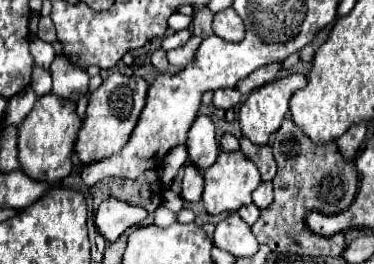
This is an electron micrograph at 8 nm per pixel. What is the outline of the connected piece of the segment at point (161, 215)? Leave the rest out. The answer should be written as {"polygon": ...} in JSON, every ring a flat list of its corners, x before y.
{"polygon":[[159,206,159,208,153,212,153,218,155,218,155,224,157,224,157,226,169,226,169,224,177,222,177,216,175,216,171,210,167,210,165,206]]}

